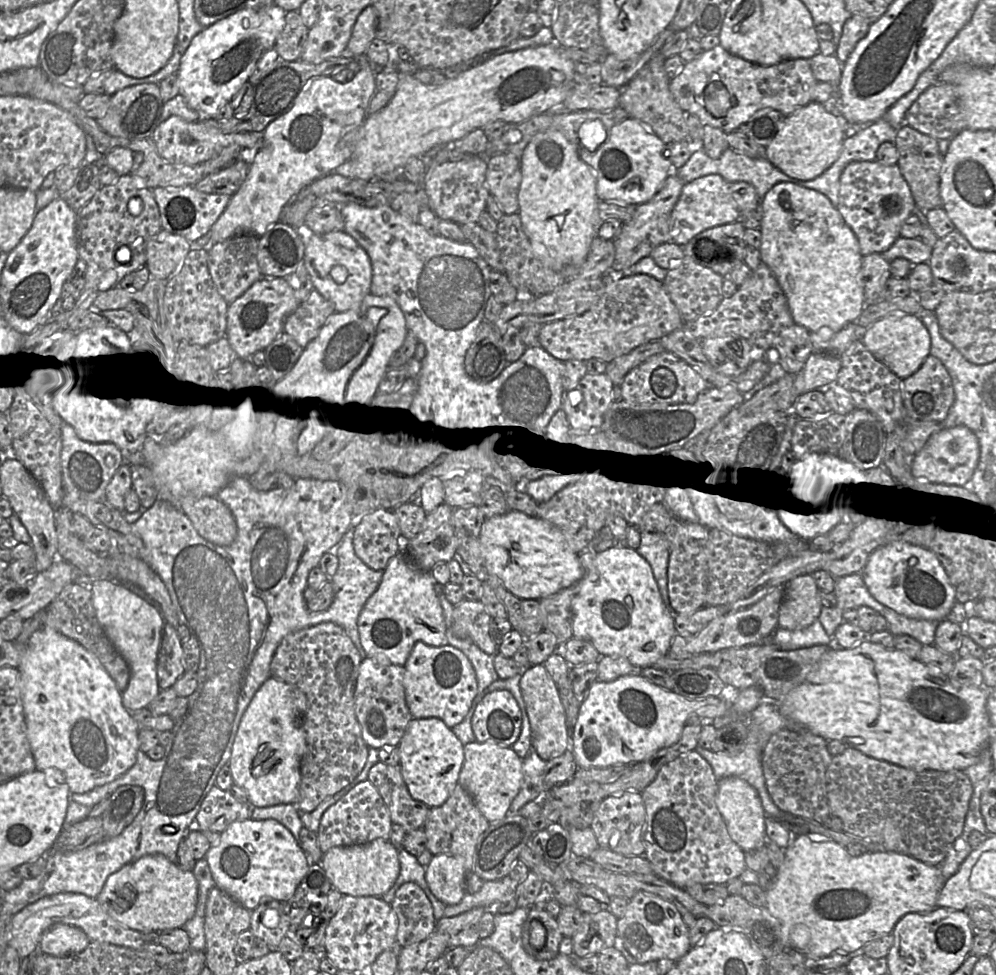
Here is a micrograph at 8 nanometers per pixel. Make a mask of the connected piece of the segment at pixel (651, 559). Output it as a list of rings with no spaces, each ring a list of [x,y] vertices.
[[[641,532],[641,544],[637,549],[650,564],[662,598],[670,607],[668,591],[668,565],[670,558],[670,544],[662,533]]]

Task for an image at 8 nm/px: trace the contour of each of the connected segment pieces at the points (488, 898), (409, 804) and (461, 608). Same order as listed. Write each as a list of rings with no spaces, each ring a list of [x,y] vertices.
[[[509,876],[500,880],[484,881],[479,892],[475,894],[466,892],[458,904],[445,906],[444,917],[458,916],[474,908],[488,908],[494,903],[510,900],[514,897],[518,884]]]
[[[378,761],[370,769],[367,779],[378,789],[393,823],[400,824],[406,831],[423,829],[430,807],[411,796],[403,779],[400,764],[388,765]]]
[[[464,599],[453,610],[453,631],[461,638],[472,640],[482,651],[495,656],[498,645],[490,635],[492,617],[480,600]]]

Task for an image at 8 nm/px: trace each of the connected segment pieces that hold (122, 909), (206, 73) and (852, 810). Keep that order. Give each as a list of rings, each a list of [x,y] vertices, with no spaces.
[[[162,854],[147,855],[110,875],[96,898],[103,910],[122,925],[141,933],[184,927],[198,903],[198,882],[193,871],[181,869]]]
[[[272,4],[239,10],[196,34],[183,53],[176,72],[179,94],[187,104],[195,110],[200,119],[215,118],[218,110],[228,103],[239,88],[248,81],[260,56],[275,46],[280,33],[285,26],[286,11]]]
[[[847,748],[833,756],[827,768],[826,792],[831,814],[841,818],[843,831],[937,866],[963,832],[973,786],[960,770],[915,771]]]

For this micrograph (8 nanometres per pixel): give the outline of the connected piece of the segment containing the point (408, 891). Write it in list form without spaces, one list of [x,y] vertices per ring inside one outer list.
[[[402,884],[390,904],[398,919],[396,940],[402,947],[420,943],[435,931],[432,904],[418,884]]]

